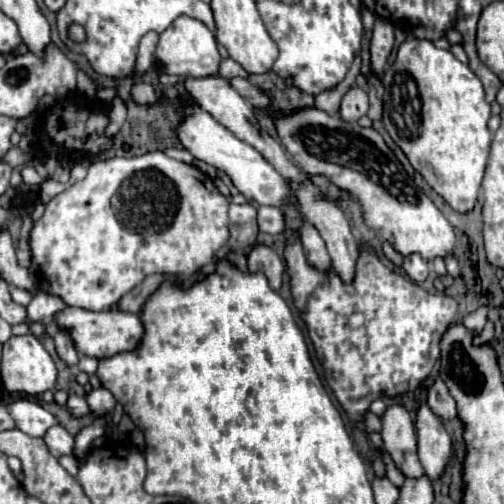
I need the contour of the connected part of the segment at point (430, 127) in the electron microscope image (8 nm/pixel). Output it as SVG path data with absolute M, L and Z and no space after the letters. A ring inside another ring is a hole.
M408 39L400 45L398 49L398 55L396 55L396 61L392 65L392 71L394 73L384 73L382 77L382 83L386 87L386 93L384 93L384 115L382 115L382 121L384 121L384 127L388 131L388 135L394 139L394 143L404 151L404 155L408 157L410 165L426 179L426 183L440 195L444 197L444 201L458 213L468 213L474 209L476 201L478 201L478 193L480 193L480 185L482 185L482 177L484 177L484 171L486 171L486 163L488 163L488 155L490 155L490 143L492 143L492 131L488 129L488 119L490 119L490 103L486 101L486 93L484 93L484 87L482 87L482 81L472 73L472 69L468 65L464 65L462 61L458 61L450 51L446 49L438 49L432 45L432 41L426 41L426 39Z

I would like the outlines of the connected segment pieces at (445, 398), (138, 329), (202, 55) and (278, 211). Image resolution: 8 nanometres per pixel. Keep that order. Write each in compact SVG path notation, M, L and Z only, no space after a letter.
M437 375L428 389L428 407L442 419L454 419L456 417L456 401L450 397L450 391L446 389L446 383Z
M68 307L56 315L56 321L68 329L80 353L96 357L96 359L106 359L106 357L114 357L124 351L134 351L138 349L144 337L142 317L134 313L126 313L126 311L110 311L110 309L108 311L86 311L78 307Z
M186 15L178 17L164 33L160 33L160 41L154 55L156 55L154 63L160 63L160 67L156 67L158 73L168 73L178 77L210 77L218 73L220 53L216 49L214 33L204 23Z
M260 207L258 209L258 225L262 233L278 235L286 233L286 215L282 207Z

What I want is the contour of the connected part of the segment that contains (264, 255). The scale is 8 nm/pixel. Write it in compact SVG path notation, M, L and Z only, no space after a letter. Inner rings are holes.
M256 245L248 253L248 269L250 273L264 273L268 277L268 283L274 291L282 287L282 277L284 277L284 263L282 259L266 245Z

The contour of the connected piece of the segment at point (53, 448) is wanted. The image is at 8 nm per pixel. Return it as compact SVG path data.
M48 431L44 435L44 441L54 457L70 455L72 453L72 435L68 431Z

